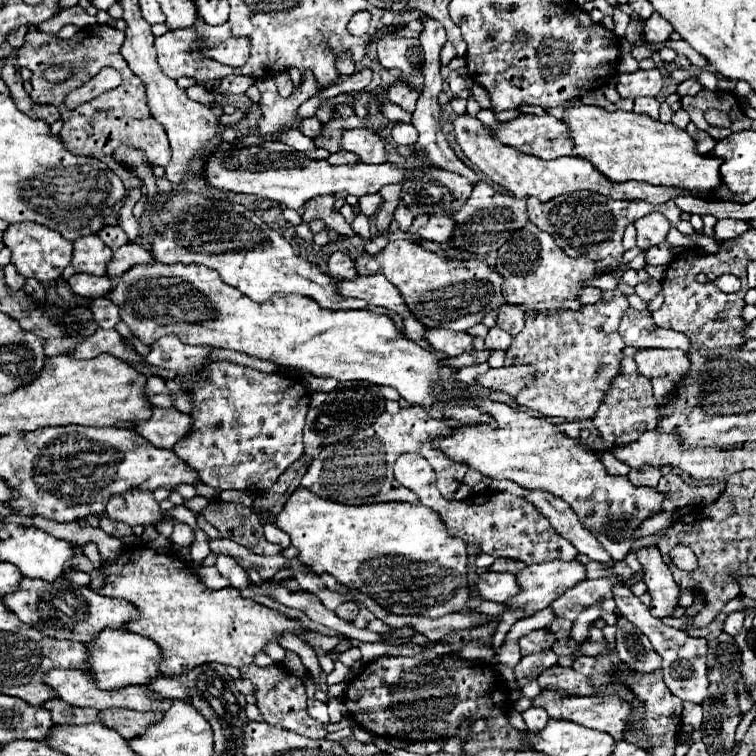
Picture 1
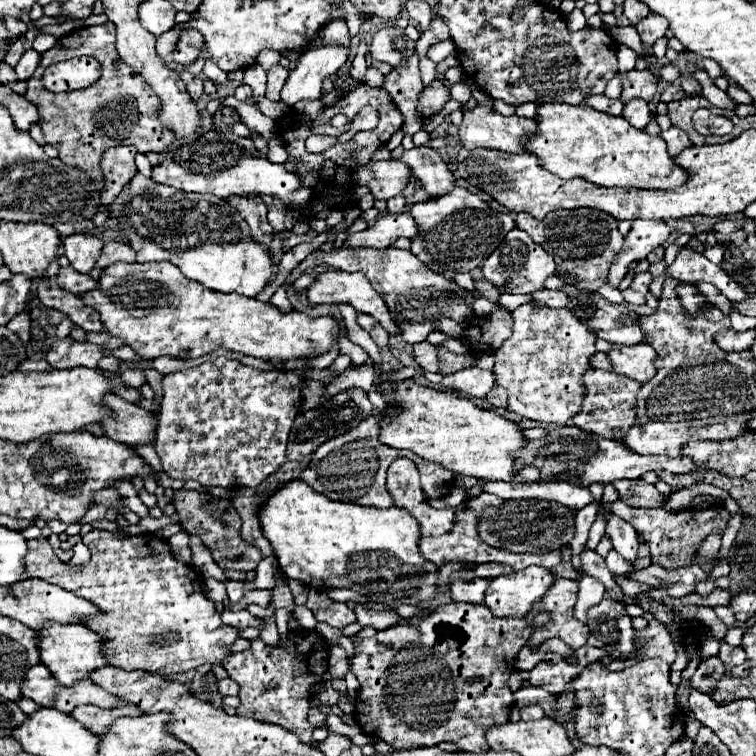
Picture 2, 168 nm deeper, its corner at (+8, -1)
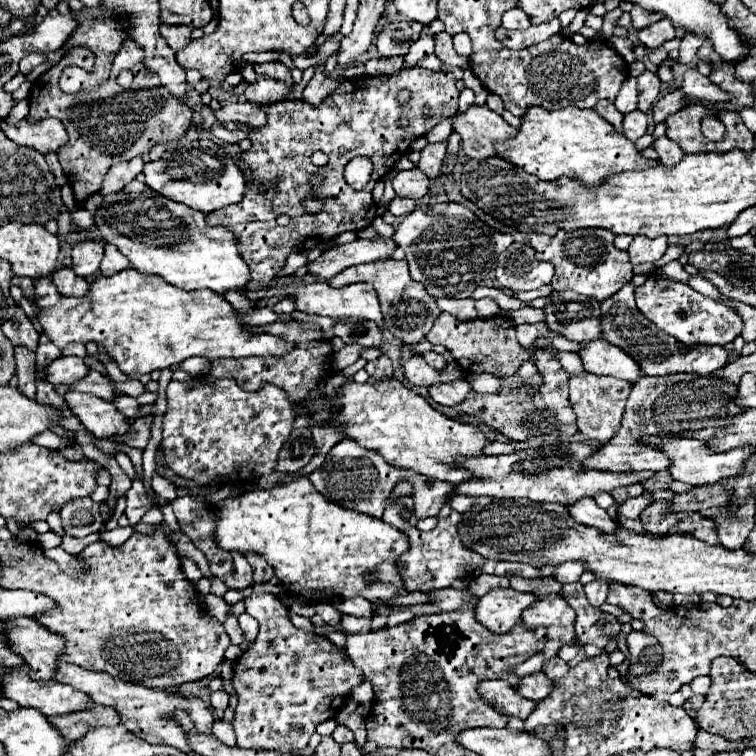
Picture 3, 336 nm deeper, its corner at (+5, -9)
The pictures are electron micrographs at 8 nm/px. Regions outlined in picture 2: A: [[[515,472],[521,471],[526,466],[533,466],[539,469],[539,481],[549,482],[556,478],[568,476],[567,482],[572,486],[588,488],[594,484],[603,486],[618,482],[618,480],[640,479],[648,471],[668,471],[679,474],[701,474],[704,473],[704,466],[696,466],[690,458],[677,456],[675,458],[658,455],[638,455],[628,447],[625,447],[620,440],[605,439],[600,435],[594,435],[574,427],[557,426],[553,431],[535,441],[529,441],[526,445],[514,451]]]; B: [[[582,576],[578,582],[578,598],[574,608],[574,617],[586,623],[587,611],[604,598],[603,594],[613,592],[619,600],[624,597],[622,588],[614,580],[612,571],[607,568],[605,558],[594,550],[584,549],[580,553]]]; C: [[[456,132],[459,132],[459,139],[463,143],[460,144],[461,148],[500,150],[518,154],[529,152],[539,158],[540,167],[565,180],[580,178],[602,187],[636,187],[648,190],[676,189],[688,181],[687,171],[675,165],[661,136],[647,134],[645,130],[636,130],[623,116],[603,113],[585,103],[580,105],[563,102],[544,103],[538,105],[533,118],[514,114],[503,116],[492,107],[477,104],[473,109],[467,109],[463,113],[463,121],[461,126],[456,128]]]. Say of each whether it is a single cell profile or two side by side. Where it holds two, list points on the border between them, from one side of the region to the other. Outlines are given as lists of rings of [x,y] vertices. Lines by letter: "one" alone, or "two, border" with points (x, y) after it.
A: one
B: two, border (582, 574), (589, 574), (596, 578), (606, 589)
C: two, border (531, 118), (534, 120), (536, 127), (532, 134), (522, 142), (526, 151)

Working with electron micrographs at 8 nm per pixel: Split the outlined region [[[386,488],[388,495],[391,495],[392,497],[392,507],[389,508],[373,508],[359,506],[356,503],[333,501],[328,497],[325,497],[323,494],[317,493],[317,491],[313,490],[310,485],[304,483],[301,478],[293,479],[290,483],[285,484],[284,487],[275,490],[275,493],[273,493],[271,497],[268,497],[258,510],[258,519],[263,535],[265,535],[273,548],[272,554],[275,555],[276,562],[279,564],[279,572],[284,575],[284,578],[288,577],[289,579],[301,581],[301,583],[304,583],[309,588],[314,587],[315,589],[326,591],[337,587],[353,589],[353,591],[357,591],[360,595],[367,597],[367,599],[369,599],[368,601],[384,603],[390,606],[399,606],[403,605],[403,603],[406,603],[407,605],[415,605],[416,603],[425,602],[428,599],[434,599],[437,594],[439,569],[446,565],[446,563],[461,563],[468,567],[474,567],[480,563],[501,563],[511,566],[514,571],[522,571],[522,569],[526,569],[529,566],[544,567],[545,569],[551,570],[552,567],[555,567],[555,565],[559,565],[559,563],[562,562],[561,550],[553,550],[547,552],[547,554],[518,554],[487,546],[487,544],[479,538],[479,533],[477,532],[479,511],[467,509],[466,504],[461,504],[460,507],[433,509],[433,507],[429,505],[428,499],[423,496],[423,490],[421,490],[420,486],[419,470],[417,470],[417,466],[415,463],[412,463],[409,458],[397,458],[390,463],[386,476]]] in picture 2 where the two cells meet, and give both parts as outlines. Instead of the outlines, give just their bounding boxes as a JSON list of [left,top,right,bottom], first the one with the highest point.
[[386,458,562,571],[258,478,440,606]]

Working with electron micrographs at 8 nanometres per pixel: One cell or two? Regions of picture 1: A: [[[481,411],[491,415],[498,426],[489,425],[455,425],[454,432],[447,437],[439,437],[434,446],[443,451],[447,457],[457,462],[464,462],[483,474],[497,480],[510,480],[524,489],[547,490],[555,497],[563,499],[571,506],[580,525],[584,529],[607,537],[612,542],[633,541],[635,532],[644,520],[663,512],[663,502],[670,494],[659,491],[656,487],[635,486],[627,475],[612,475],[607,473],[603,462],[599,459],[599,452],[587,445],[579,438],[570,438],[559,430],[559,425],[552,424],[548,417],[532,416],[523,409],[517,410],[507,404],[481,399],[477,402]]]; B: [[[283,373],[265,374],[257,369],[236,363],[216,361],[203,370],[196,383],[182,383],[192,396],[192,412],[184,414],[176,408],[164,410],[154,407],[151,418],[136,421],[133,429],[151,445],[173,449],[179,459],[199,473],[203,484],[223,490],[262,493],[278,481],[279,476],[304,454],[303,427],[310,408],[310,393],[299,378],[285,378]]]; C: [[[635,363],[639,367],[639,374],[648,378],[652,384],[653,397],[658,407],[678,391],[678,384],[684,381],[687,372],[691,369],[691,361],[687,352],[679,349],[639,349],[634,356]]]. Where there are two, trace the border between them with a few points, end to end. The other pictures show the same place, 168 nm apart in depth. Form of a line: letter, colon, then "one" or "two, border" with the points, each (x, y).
A: one
B: two, border (190, 413), (193, 420), (191, 429), (173, 448)
C: one

